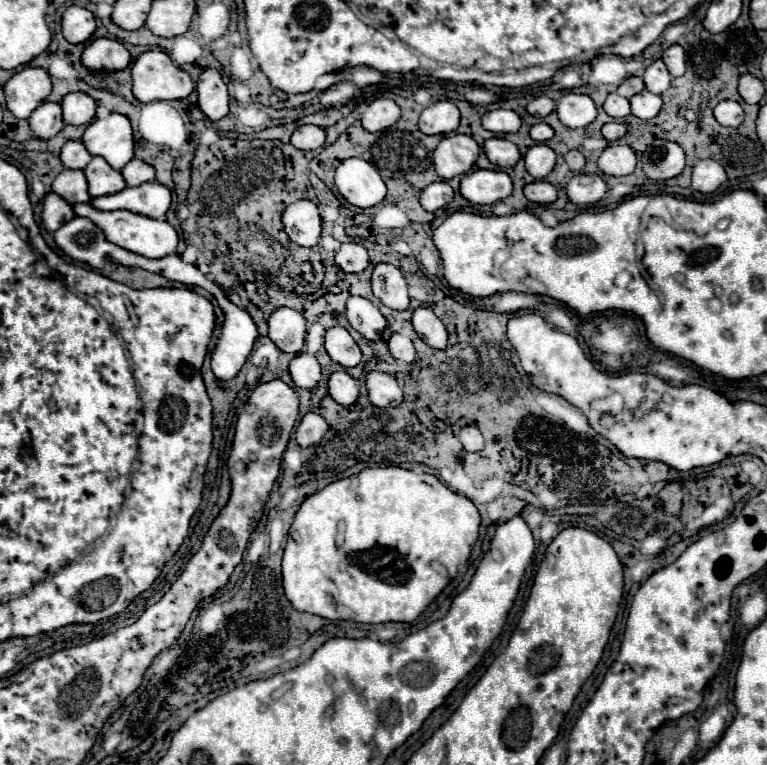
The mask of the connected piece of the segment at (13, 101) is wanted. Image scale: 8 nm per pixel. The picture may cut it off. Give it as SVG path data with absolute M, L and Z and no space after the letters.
M27 66L7 80L3 92L7 110L15 118L29 118L31 112L49 96L51 78L47 70Z

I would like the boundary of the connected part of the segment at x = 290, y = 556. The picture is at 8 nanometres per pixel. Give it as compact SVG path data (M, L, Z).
M381 466L381 468L361 470L359 474L353 474L349 478L327 484L321 492L315 492L309 498L305 498L305 502L297 510L289 536L287 536L287 546L283 552L281 574L283 574L285 596L287 596L287 600L291 600L295 610L315 614L321 618L329 618L329 620L353 620L353 622L365 622L365 624L413 622L435 600L435 596L449 584L449 580L457 574L457 566L461 562L467 562L467 558L471 554L471 544L479 536L479 524L481 524L481 518L479 518L475 504L469 498L449 490L433 474L417 476L411 470L405 470L399 466Z

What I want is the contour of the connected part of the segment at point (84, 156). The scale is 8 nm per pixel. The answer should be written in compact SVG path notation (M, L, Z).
M75 140L75 142L67 142L61 148L59 158L61 158L63 166L69 170L83 170L91 162L93 156L87 152L87 148L79 140Z

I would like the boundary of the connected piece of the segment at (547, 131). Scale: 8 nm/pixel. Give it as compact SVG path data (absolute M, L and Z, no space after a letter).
M539 122L539 124L531 126L529 136L531 136L535 142L547 142L549 138L553 138L553 128L547 126L545 122Z

